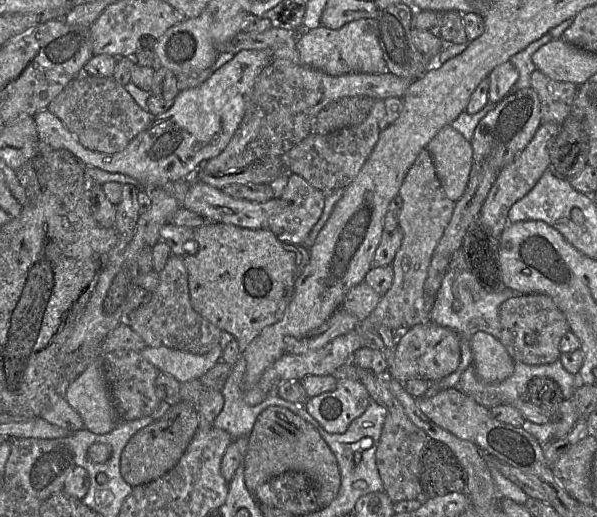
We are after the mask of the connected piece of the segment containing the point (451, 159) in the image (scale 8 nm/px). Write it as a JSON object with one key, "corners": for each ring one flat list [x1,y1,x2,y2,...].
{"corners":[[451,124,443,126,425,149,431,154,436,174,446,196,458,201,467,186,473,164,473,149]]}

